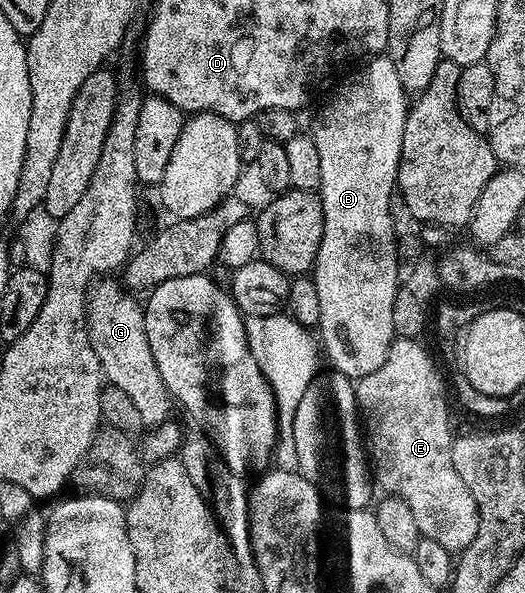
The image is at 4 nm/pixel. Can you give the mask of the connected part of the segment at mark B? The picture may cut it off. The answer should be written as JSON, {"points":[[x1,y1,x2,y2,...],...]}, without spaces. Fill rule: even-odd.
{"points":[[377,55,366,65,365,71,357,79,343,84,322,109,321,115,315,121,313,136,317,143,317,155,321,155,321,183,317,190,323,214,325,215,325,231,321,235,321,247,317,251,317,259,313,270,313,280,317,287,317,295,321,299,321,319,317,326,318,336,321,338,321,347,325,352,326,360,332,361,334,372,343,374,350,379,358,379,377,371,381,363,389,355,389,347,395,341,395,328,393,327,393,299,401,287,398,277,399,247,397,234,395,235,395,221,391,218,391,196,397,193,397,182,399,179,399,160,401,159,401,139,405,135,405,119,409,108,409,97,401,87,400,76,393,65,390,57]]}

